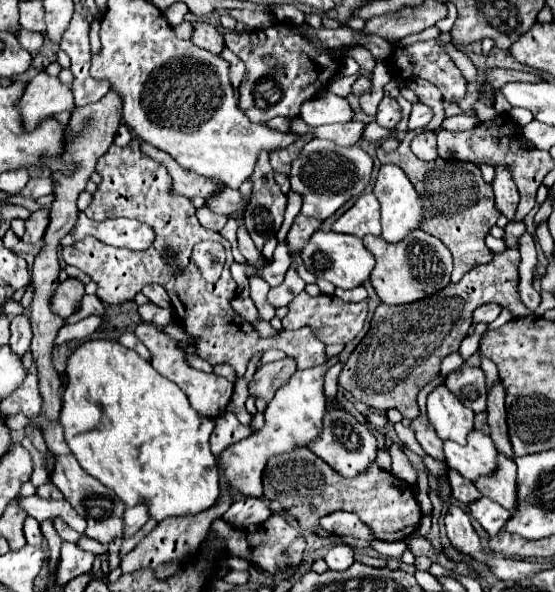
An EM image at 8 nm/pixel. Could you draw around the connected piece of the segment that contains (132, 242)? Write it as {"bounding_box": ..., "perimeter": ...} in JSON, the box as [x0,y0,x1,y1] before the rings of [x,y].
{"bounding_box":[63,213,155,249],"perimeter":[[[79,213],[77,225],[63,239],[63,247],[81,241],[87,235],[93,235],[105,244],[127,249],[149,249],[155,241],[153,229],[135,219],[106,219],[99,222],[89,219],[85,213]]]}

